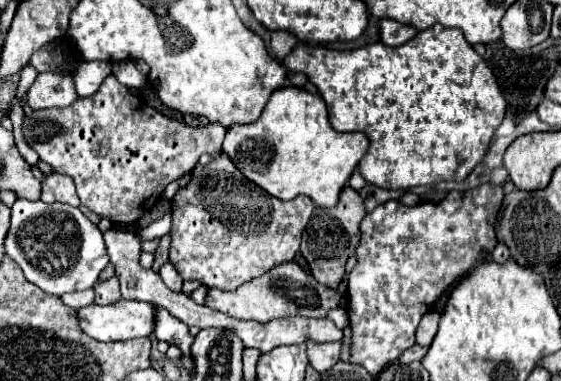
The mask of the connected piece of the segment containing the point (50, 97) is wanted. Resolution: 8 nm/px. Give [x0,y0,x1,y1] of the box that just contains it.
[25,73,77,109]

